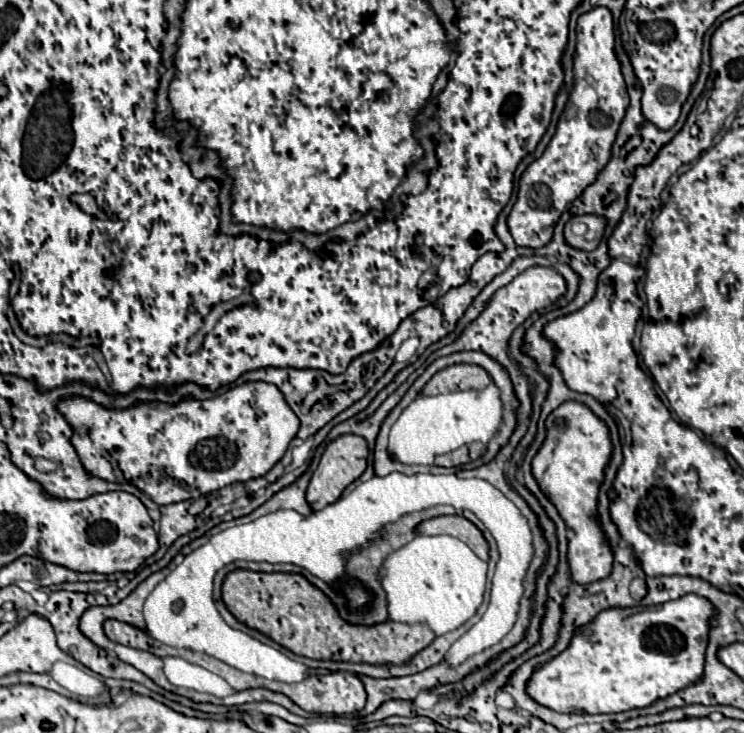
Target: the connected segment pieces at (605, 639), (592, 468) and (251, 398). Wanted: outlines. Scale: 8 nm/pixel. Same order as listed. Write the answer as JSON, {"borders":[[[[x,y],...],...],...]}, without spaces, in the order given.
{"borders":[[[[683,595],[677,601],[667,601],[655,607],[633,609],[607,609],[601,611],[589,625],[581,627],[571,645],[555,657],[551,663],[539,667],[529,685],[527,693],[541,705],[559,713],[623,713],[631,709],[643,709],[653,705],[657,699],[665,699],[685,687],[691,687],[703,679],[705,651],[709,643],[711,619],[717,609],[699,595]]],[[[565,401],[547,421],[547,439],[533,459],[533,475],[541,491],[559,509],[569,533],[569,565],[575,583],[593,583],[607,579],[613,567],[613,549],[599,525],[597,497],[605,479],[605,469],[613,455],[609,427],[587,405]]],[[[243,383],[223,395],[205,401],[183,401],[179,405],[137,405],[125,411],[109,411],[87,399],[69,399],[59,405],[75,429],[73,445],[83,467],[105,481],[129,481],[147,493],[157,505],[171,505],[199,495],[223,489],[233,483],[245,483],[267,475],[285,455],[291,439],[299,431],[299,419],[285,403],[281,391],[271,383]]]]}

